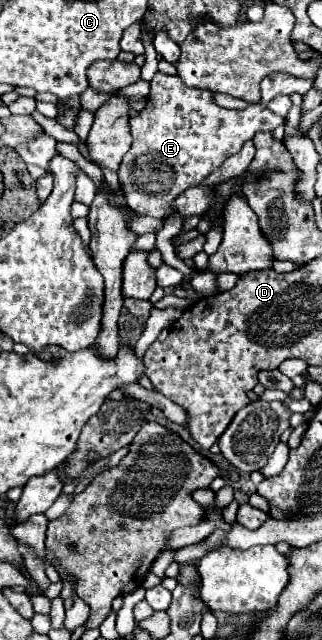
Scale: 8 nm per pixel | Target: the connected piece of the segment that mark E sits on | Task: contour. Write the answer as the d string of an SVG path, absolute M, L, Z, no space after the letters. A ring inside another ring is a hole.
M156 72L150 82L146 108L130 118L132 148L122 158L118 190L132 212L164 218L170 214L170 204L176 196L200 184L212 168L218 168L226 158L240 152L254 132L274 130L282 122L284 118L270 112L264 104L250 104L240 112L224 110L214 102L212 92L188 88L178 76Z

